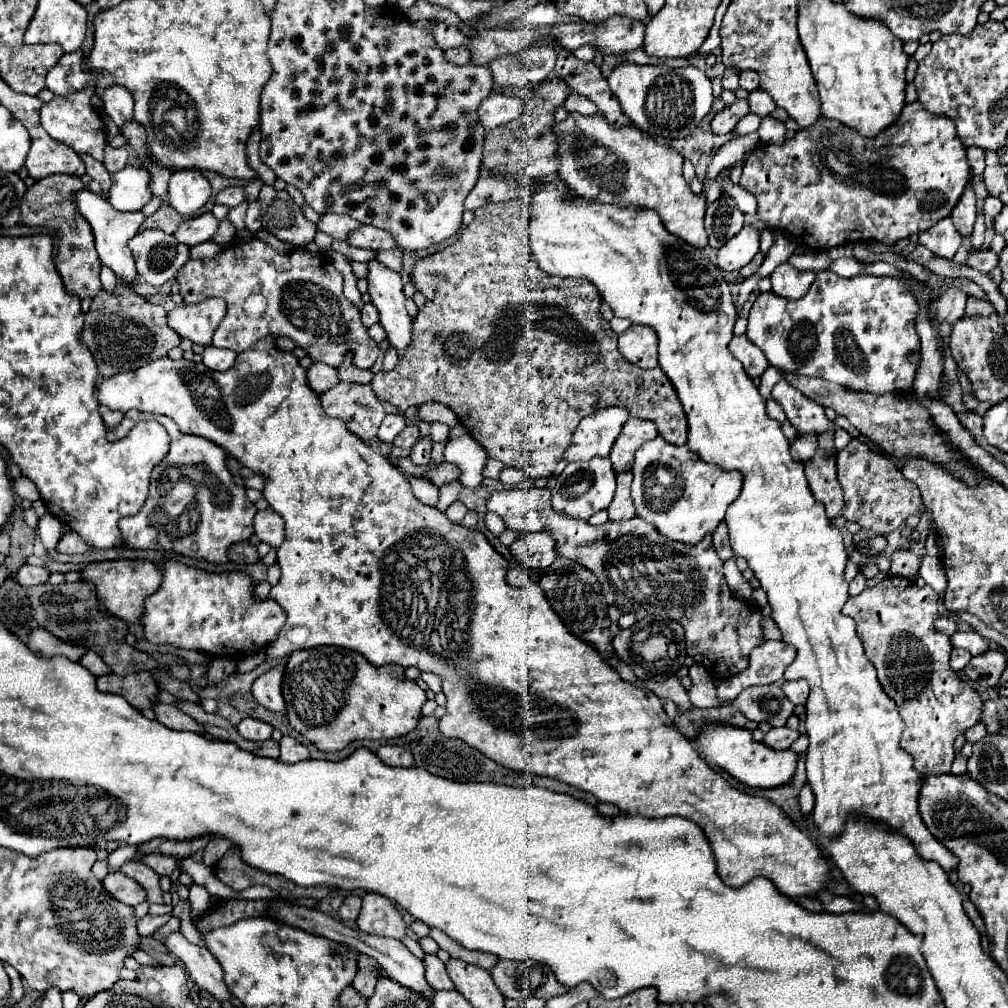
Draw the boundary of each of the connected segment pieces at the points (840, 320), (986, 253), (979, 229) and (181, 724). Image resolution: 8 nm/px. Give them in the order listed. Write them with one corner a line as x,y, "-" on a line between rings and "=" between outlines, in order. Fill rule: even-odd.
830,270
820,272
806,292
798,300
778,298
774,292
764,292
752,304
748,314
748,332
746,336
760,346
768,362
784,372
796,372
804,376
820,376
840,386
852,390
866,390
874,394
910,390
916,368
920,364
920,354
906,358
908,352
918,352
920,338
914,330
914,318
918,314
918,304
908,292
906,284
898,278
888,276
870,276
860,274
854,278
842,278
-
816,338
814,344
810,340
=
974,250
968,256
966,264
972,266
972,268
976,268
976,270
980,270
980,272
984,272
984,274
988,274
994,266
998,266
998,256
992,254
990,250
=
978,214
976,224
974,224
974,232
972,232
972,246
982,248
982,242
984,242
984,214
=
154,704
154,714
156,714
156,720
162,722
164,726
172,728
172,730
190,730
190,732
198,732
198,734
204,734
202,726
196,724
190,716
186,716
184,712
180,712
176,706
172,704

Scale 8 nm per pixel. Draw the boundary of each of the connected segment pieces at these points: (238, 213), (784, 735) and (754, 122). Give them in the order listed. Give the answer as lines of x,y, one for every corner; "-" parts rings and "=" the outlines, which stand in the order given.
244,200
240,206
236,206
236,208
230,208
230,216
228,216
228,220
240,230
240,228
244,228
244,216
246,216
246,210
248,210
248,200
=
780,726
780,728
772,728
770,732
766,732
762,742
764,742
766,746
774,748
774,750
788,750
790,744
792,744
794,740
798,740
798,736
800,736
798,730
792,730
792,728
788,728
788,726
=
746,114
746,116
738,122
738,126
732,130
732,134
734,134
734,136
746,136
746,134
756,132
758,126
760,126
760,116
756,116
756,114

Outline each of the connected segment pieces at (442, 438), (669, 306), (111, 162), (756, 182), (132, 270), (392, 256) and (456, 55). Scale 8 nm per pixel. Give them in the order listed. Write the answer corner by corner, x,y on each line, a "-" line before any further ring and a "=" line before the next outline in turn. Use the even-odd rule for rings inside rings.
432,422
430,424
430,438
434,442
446,442
448,440
448,432
450,432
450,428
446,424
442,424
442,422
=
536,182
534,184
534,192
524,198
524,200
518,200
518,202
524,202
524,208
530,212
530,222
528,222
528,246
534,254
534,258
538,260
538,266
546,272
546,274
552,274
552,276
560,276
560,278
586,278
596,290
598,294
604,298
604,302
610,304
610,308
614,310
614,316
616,318
628,318
632,320
634,324
646,324
650,328
654,328
658,332
658,340
660,340
660,352
658,352
658,362
660,362
660,368
666,372
666,376
670,378
670,382
674,384
676,388
676,394
684,406
684,412
688,416
688,448
694,450
704,462
714,462
718,466
722,466
724,470
740,470
744,474
744,486
742,486
742,496
736,498
734,504
730,504
728,512
726,512
726,524
728,524
728,532
730,532
730,546
734,550
734,554
738,556
744,556
748,566
752,568
754,576
760,580
764,592
768,594
768,604
772,606
772,620
778,624
780,632
782,632
782,640
788,642
788,644
794,644
796,646
796,658
794,662
786,668
784,672
784,680
798,680
798,678
804,678
808,680
810,684
810,696
808,696
808,702
806,702
806,732
808,732
808,738
810,738
810,746
808,746
808,758
806,758
806,770
808,770
808,784
814,792
814,798
816,798
816,804
814,804
814,812
812,812
812,818
814,822
818,824
818,828
826,834
826,836
836,836
842,832
844,828
844,820
850,812
858,812
866,818
872,818
872,820
882,820
886,824
890,824
894,830
906,834
918,854
926,860
936,860
946,872
950,872
952,868
956,868
958,860
956,856
946,850
946,846
942,846
942,842
938,842
930,830
926,828
926,824
922,822
920,818
920,810
918,810
918,794
920,794
920,788
922,788
922,782
924,782
924,776
918,774
918,770
912,768
912,758
908,752
904,752
900,748
900,738
902,738
902,732
904,732
904,722
898,714
898,708
894,706
894,700
886,696
886,692
882,690
882,686
878,684
878,678
876,678
876,670
874,666
868,662
864,650
862,650
862,642
856,634
856,624
852,618
848,616
842,616
842,606
844,602
848,600
848,582
844,580
844,568
846,568
846,562
848,562
848,552
842,544
842,532
826,518
824,514
824,506
814,500
814,496
810,494
810,488
808,488
808,482
806,482
806,476
804,476
804,464
802,462
796,462
792,456
790,456
790,442
786,440
786,436
782,434
780,430
780,422
778,420
772,420
768,418
766,414
766,402
764,398
760,396
758,388
754,386
752,378
744,372
742,364
730,354
728,350
728,344
732,340
732,328
736,324
736,304
732,300
732,294
730,294
730,288
728,288
728,282
724,280
722,272
718,270
716,264
706,264
704,262
704,256
698,248
690,246
688,242
682,242
678,236
670,234
668,230
664,230
662,226
662,220
658,218
656,212
652,210
646,210
646,208
640,208
640,206
628,206
628,208
620,208
620,206
610,206
610,204
598,204
594,200
586,200
586,198
578,198
578,194
574,194
570,188
562,186
562,184
556,184
556,182
=
106,146
104,150
104,168
114,174
118,170
122,170
126,166
126,158
128,158
128,150
126,148
112,148
112,146
=
912,102
912,104
904,104
904,108
902,108
902,114
900,114
900,116
898,116
898,120
896,120
896,122
894,122
894,124
892,124
892,126
888,126
888,128
886,128
886,130
884,130
884,132
882,132
882,134
878,134
878,138
862,138
862,134
854,134
854,130
850,130
850,128
846,128
846,126
842,126
842,122
834,122
834,120
832,120
832,118
826,118
826,116
822,116
822,118
820,118
820,120
818,120
818,122
816,122
816,124
814,124
814,126
812,126
812,130
798,130
798,132
796,132
796,134
794,134
794,138
792,138
792,140
788,140
788,142
786,142
786,144
782,144
782,146
774,146
774,144
766,144
766,146
764,146
764,148
762,148
762,150
764,150
764,152
758,152
758,148
756,148
756,150
754,150
754,152
752,152
752,154
750,154
750,156
746,156
746,160
744,160
744,172
742,172
742,178
740,178
740,186
742,186
742,188
744,188
744,190
748,190
748,192
750,192
750,194
754,194
754,196
756,196
756,200
758,200
758,216
760,216
760,218
762,218
762,220
764,220
764,222
766,222
766,224
768,224
768,226
778,226
778,228
784,228
784,230
786,230
786,232
788,232
788,234
790,234
790,236
794,236
794,238
796,238
796,240
798,240
798,242
802,242
802,244
806,244
806,246
810,246
810,248
812,248
812,250
816,250
816,248
820,248
820,250
830,250
830,248
834,248
834,246
840,246
840,244
850,244
850,242
868,242
868,240
878,240
878,242
884,242
884,244
888,244
888,246
892,246
892,244
894,244
894,242
896,242
896,240
900,240
900,238
912,238
912,236
918,236
918,234
920,234
920,232
924,232
924,230
928,230
928,228
930,228
930,226
934,226
934,224
936,224
936,222
938,222
938,220
940,220
940,218
944,218
944,216
950,216
950,212
952,212
952,208
954,208
954,204
956,204
956,202
958,202
958,198
960,198
960,194
962,194
962,190
964,190
964,186
966,186
966,184
968,184
968,180
970,180
970,174
968,174
968,162
966,162
966,146
964,146
964,144
962,144
962,142
960,142
960,138
958,138
958,134
956,134
956,126
954,126
954,120
950,120
950,118
944,118
944,116
936,116
936,114
934,114
934,116
932,116
932,114
928,114
928,110
926,110
926,108
924,108
924,106
920,106
920,102
-
894,124
896,124
896,128
910,128
910,132
908,132
908,138
906,138
906,142
904,142
904,144
898,144
898,146
896,146
896,144
892,144
892,142
890,142
890,136
892,136
892,134
894,134
=
82,188
78,190
78,194
74,194
74,202
80,210
80,214
88,220
88,224
92,226
92,232
94,232
94,240
96,240
96,252
102,260
102,264
106,264
108,268
112,268
112,272
128,282
134,282
136,278
136,266
134,266
134,256
128,248
128,240
132,236
138,234
138,228
142,226
144,222
144,216
142,212
118,212
114,210
106,198
102,198
100,194
94,194
90,192
88,188
=
392,248
392,250
382,250
376,254
376,260
386,264
388,268
396,270
396,272
402,272
402,256
404,252
400,248
=
450,48
450,50
444,50
444,58
454,64
468,64
470,52
468,52
468,48

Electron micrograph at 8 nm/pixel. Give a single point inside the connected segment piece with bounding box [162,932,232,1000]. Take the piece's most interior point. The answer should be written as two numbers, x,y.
205,972

